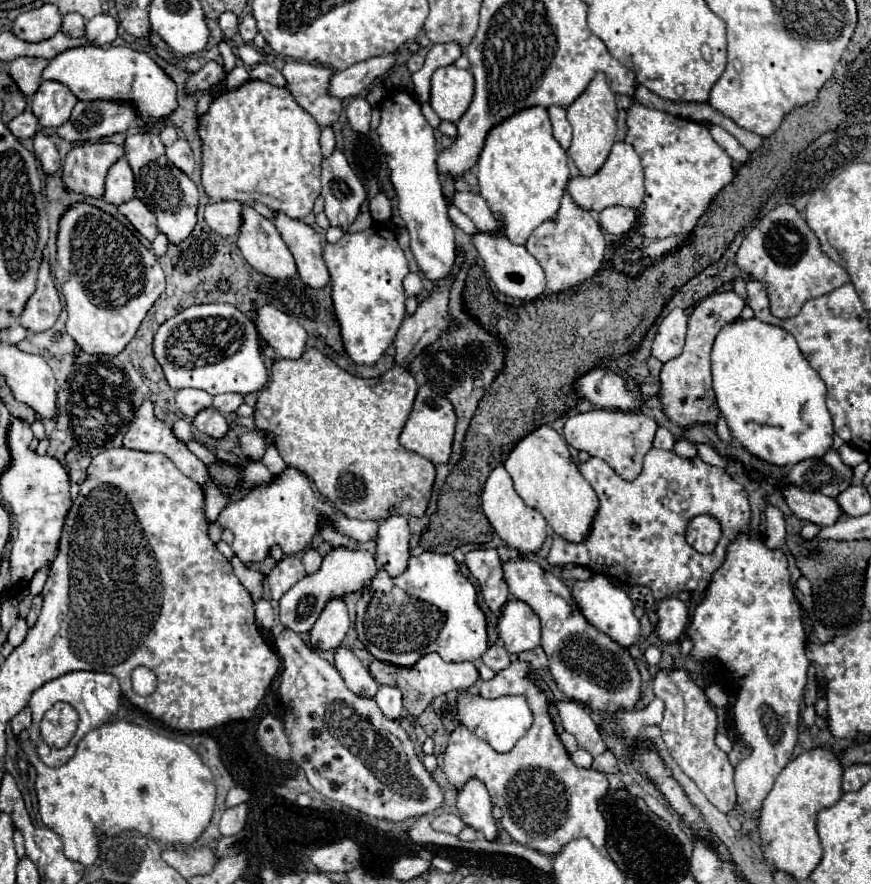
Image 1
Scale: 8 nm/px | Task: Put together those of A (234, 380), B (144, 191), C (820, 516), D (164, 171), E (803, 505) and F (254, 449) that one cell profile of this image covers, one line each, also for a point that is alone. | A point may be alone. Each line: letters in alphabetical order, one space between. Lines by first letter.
A
B D
C E
F

